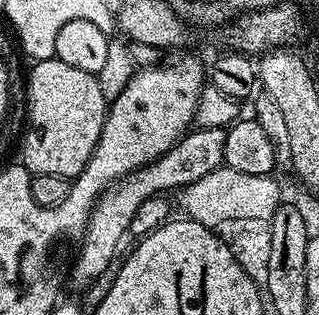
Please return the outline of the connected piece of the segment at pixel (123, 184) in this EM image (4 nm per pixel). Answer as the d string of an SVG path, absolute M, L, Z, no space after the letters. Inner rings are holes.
M193 127L170 151L162 155L145 168L122 177L111 184L92 207L92 217L88 219L88 229L84 231L79 241L80 253L76 256L76 269L72 272L72 280L87 290L92 283L117 259L116 251L120 248L124 236L131 230L134 214L151 196L167 193L167 188L183 190L188 184L196 183L200 178L218 170L224 164L224 151L226 150L226 131L224 128Z

